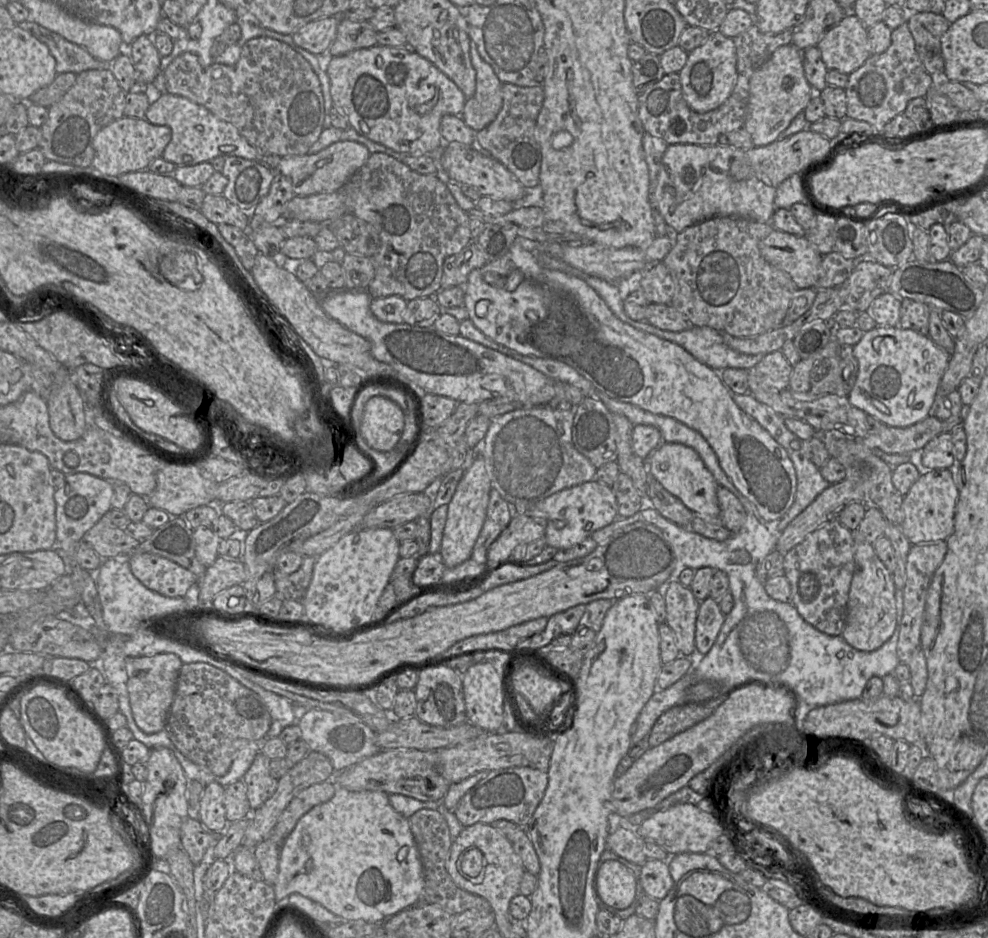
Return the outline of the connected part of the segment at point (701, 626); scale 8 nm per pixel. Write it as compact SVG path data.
M707 597L700 601L695 630L697 656L704 656L709 652L718 637L724 620L725 615L717 600Z

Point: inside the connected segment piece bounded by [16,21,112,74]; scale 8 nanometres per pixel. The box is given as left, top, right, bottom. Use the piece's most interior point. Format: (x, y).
(69, 57)

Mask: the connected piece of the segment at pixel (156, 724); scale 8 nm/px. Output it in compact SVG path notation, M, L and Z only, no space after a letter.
M160 653L154 656L127 657L125 664L129 702L136 725L146 734L154 734L163 730L183 665L181 659L172 653Z

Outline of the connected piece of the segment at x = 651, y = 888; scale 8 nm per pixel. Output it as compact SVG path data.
M647 859L642 865L640 882L644 894L661 901L673 887L667 861Z

